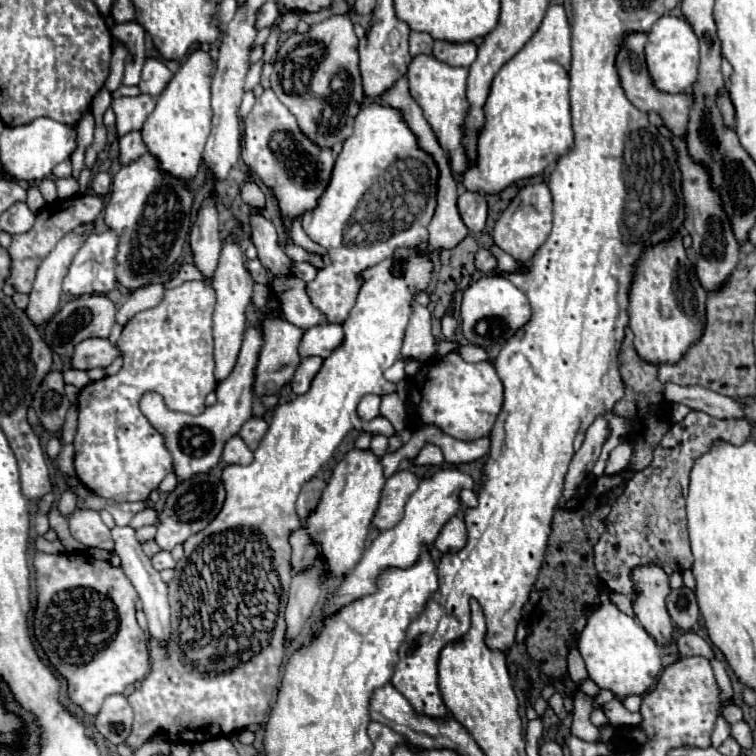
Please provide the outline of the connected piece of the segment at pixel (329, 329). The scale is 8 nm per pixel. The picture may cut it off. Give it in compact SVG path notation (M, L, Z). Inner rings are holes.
M319 324L305 332L299 346L299 354L301 358L309 358L309 356L327 358L337 346L341 346L343 340L345 334L341 330L341 324Z

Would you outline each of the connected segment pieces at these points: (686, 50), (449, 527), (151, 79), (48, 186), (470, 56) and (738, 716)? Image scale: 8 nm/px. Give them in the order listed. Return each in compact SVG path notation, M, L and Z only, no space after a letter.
M661 16L653 24L645 46L645 56L647 56L647 68L651 72L651 78L655 86L663 92L671 92L671 94L687 92L697 80L699 42L693 28L683 16Z
M453 516L439 532L439 536L435 538L433 546L439 552L459 552L467 542L467 530L465 530L465 522L459 516Z
M147 58L143 64L143 74L141 74L141 82L139 82L139 90L143 94L151 94L151 96L159 96L161 90L169 84L171 78L171 70L165 66L163 60L159 58Z
M45 178L39 182L39 190L45 198L45 202L55 202L57 200L57 188L55 188L55 182L51 178Z
M435 40L433 56L451 66L469 66L477 56L477 46L473 42L447 42Z
M733 700L725 707L723 716L726 718L729 725L738 722L743 718L743 711Z

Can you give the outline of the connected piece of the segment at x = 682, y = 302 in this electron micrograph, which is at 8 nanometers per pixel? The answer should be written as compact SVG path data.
M681 232L673 234L669 242L659 242L641 252L641 258L635 262L635 276L629 286L629 328L633 330L635 350L653 364L675 364L687 352L687 348L697 342L705 328L705 290L699 284L695 266L685 254Z

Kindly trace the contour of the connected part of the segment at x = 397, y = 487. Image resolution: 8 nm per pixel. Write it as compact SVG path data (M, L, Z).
M399 470L387 478L385 490L381 492L377 514L373 516L371 526L377 530L389 530L403 518L403 508L409 496L417 490L419 480L409 470Z

